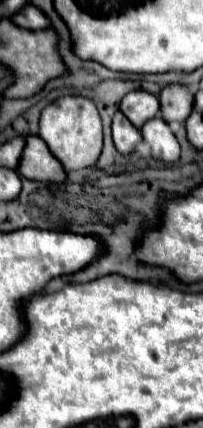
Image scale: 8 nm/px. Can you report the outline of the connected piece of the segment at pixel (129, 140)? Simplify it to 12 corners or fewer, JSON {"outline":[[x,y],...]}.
{"outline":[[123,112],[113,118],[113,140],[121,154],[135,150],[141,130]]}

